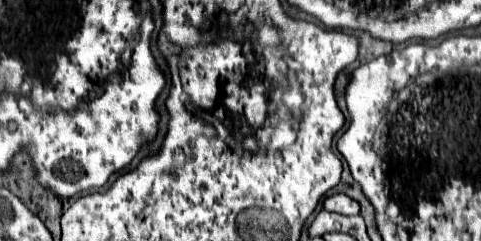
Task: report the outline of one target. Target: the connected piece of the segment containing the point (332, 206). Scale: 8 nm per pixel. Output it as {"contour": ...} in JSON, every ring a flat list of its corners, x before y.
{"contour":[[337,193,337,195,327,197,323,201,323,209,325,211,339,213,339,215,359,215,359,203,353,201,351,197,343,195,343,193]]}

